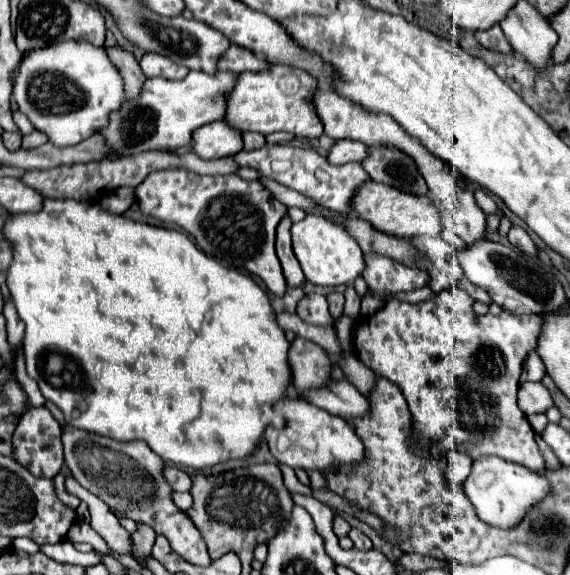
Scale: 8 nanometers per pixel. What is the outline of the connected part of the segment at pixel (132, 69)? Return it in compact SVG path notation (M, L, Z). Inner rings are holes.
M108 48L106 52L108 52L108 58L112 60L112 64L120 70L120 74L124 78L126 100L132 100L132 98L140 96L146 76L142 74L138 60L130 52L126 52L122 48Z

